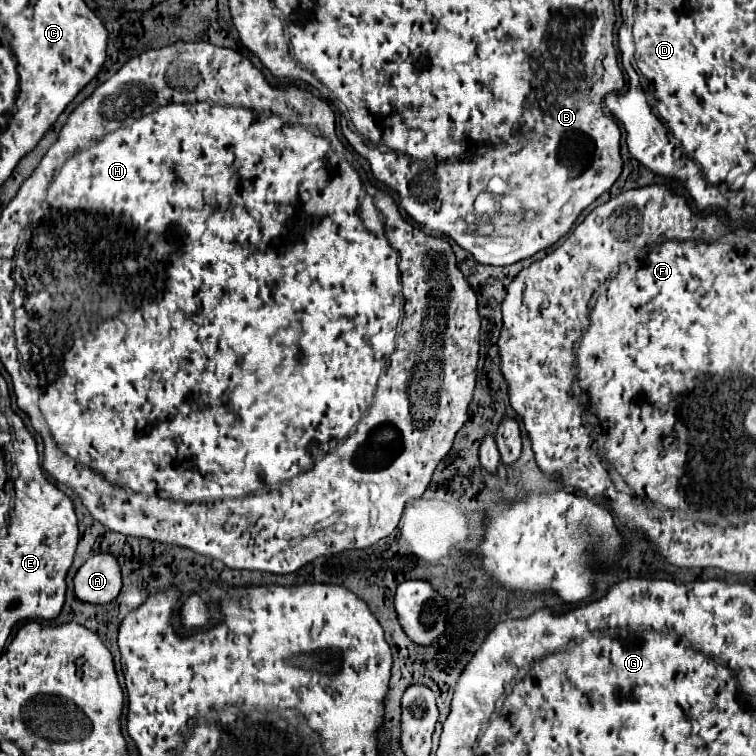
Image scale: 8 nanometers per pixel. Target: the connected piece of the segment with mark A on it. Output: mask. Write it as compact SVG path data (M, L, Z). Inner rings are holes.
M111 554L89 558L75 574L75 596L89 604L109 604L121 590L121 570Z

